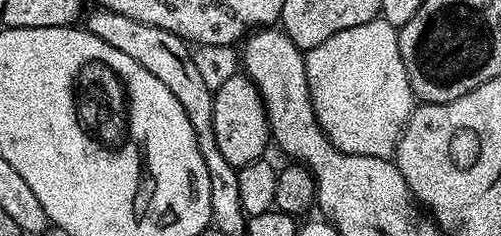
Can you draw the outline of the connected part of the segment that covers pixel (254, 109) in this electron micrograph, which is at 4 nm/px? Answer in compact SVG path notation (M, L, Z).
M235 74L213 92L213 112L215 113L215 141L219 145L219 153L223 153L223 158L232 167L240 169L266 154L265 146L270 146L271 143L269 118L259 89L248 75Z

